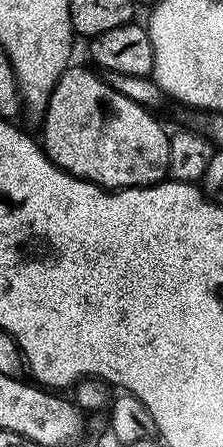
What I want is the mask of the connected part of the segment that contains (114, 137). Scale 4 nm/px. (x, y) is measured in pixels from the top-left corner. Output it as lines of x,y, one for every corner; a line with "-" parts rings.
70,65
69,69
63,72
63,76
59,76
59,84
55,84
55,92
51,92
51,100
45,109
39,138
46,156
60,170
96,186
104,186
107,190
125,190
129,186
153,186
162,181
168,175
170,131
165,131
157,123
157,114
152,109
146,109
135,100
128,99
127,96
120,95
108,87
102,75
94,72
88,65
77,65

